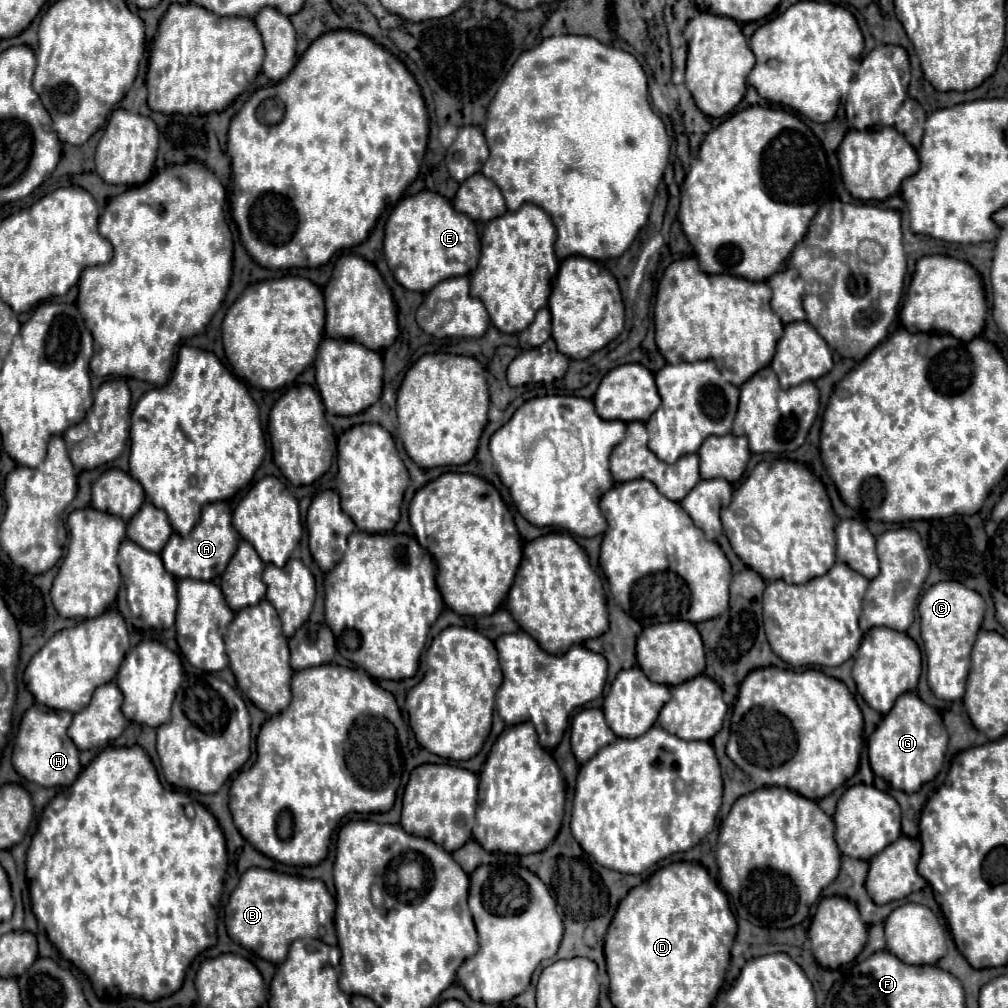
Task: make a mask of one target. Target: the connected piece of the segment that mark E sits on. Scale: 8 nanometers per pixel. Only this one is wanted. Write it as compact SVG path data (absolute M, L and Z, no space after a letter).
M423 190L397 202L385 224L383 250L393 276L403 288L429 292L441 280L471 274L477 268L479 236L473 220L457 212L445 196Z

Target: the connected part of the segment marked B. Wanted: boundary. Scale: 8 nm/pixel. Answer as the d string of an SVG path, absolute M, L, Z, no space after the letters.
M249 868L229 896L229 904L225 906L225 924L233 942L251 948L273 964L281 964L293 940L321 938L321 926L325 930L325 942L337 944L333 912L335 900L323 880L299 878L263 868Z

